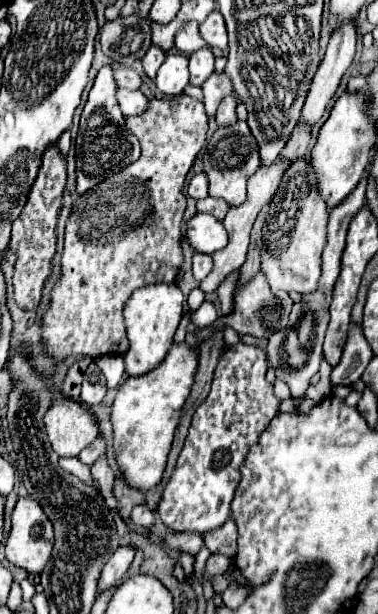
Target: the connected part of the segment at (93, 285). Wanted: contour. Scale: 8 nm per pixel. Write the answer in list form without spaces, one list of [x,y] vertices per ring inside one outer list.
[[[186,95],[150,99],[142,115],[126,117],[126,127],[132,131],[142,147],[138,161],[122,169],[118,175],[92,187],[88,193],[80,195],[66,223],[66,241],[60,259],[60,277],[52,289],[50,305],[42,315],[42,349],[44,355],[62,363],[70,355],[78,357],[102,357],[120,355],[128,349],[122,309],[124,299],[132,295],[134,289],[148,283],[172,283],[182,265],[182,217],[186,209],[186,197],[182,195],[182,185],[186,173],[190,171],[196,155],[200,153],[206,131],[208,117],[202,101]]]

